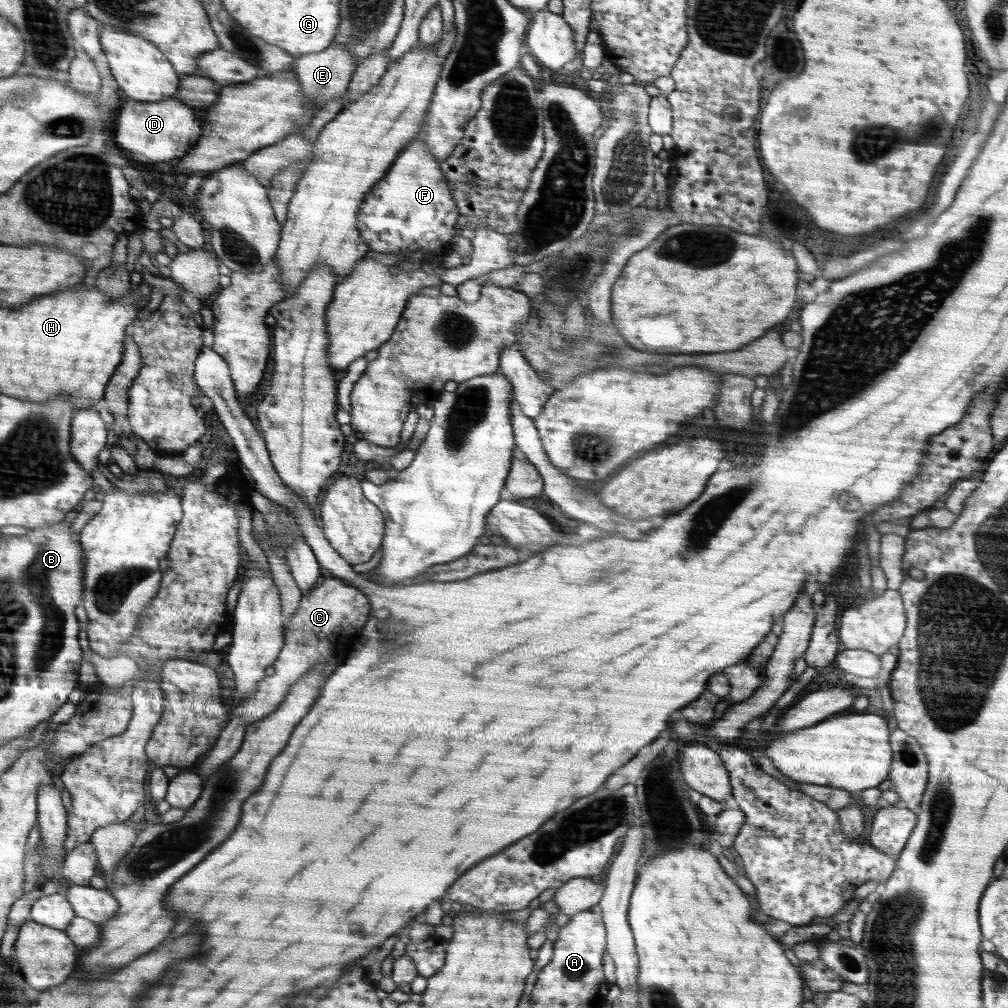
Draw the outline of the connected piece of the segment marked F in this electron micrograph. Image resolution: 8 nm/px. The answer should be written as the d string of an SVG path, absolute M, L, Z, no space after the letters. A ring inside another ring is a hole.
M416 136L404 148L404 154L400 154L400 162L391 167L392 174L384 178L384 182L380 182L376 190L368 192L368 202L364 202L364 214L359 214L360 230L364 230L364 238L368 238L367 245L378 253L413 254L421 251L425 262L442 265L444 256L452 250L456 234L454 226L460 214L442 167L420 136Z

